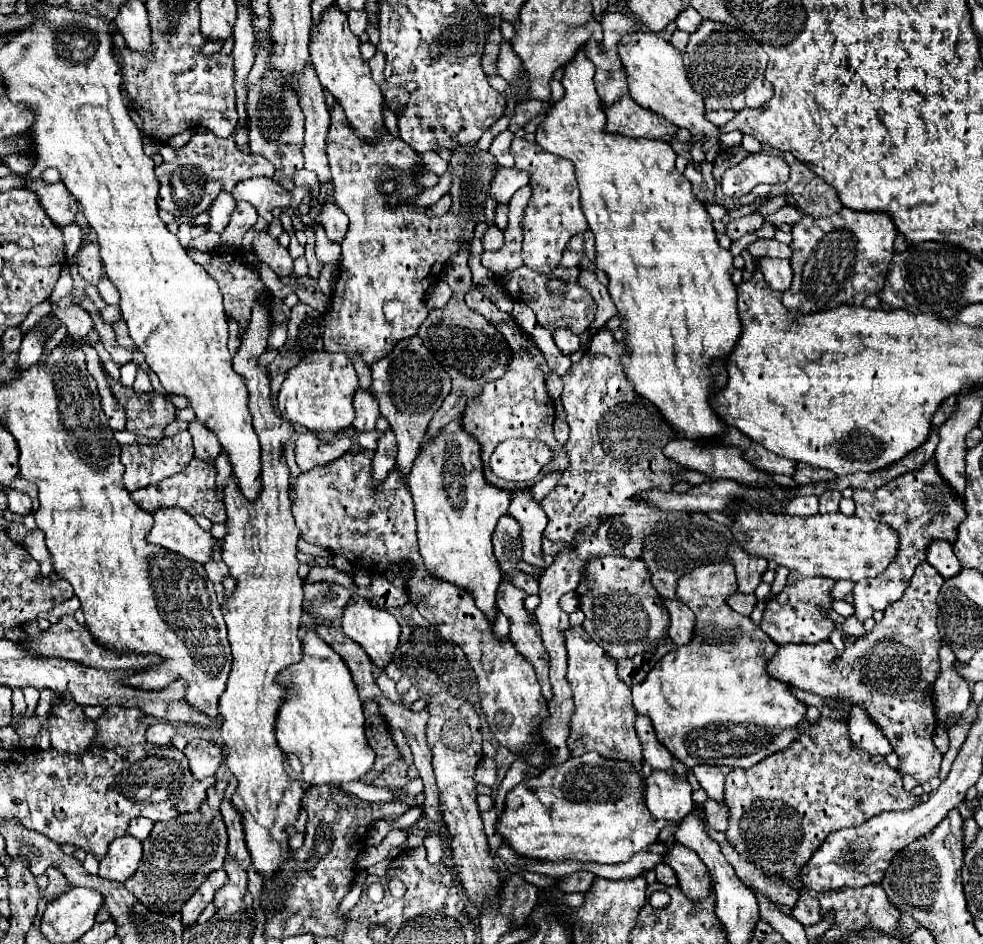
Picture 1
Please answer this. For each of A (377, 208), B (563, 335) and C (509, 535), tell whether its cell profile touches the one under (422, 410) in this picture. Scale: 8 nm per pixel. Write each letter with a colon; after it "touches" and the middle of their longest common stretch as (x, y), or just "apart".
A: touches (393, 348)
B: apart
C: apart

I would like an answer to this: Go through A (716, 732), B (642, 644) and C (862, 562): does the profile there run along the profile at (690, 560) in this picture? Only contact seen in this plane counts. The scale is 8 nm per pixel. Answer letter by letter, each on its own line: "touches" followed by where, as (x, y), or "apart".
A: touches (703, 565)
B: touches (649, 578)
C: touches (744, 549)

